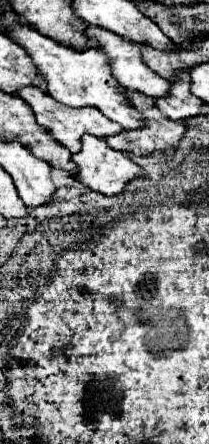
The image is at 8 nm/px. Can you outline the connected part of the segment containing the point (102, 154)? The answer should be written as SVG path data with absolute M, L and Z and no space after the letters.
M84 136L82 150L80 150L80 154L72 156L72 160L80 168L80 172L76 174L76 180L82 182L84 186L88 186L90 190L100 192L100 194L106 194L106 196L116 196L116 194L124 192L124 188L126 188L128 182L132 182L136 178L144 178L144 170L136 162L132 162L126 154L122 154L118 150L112 150L104 142L104 138Z

